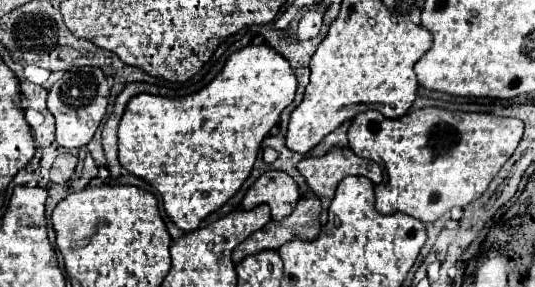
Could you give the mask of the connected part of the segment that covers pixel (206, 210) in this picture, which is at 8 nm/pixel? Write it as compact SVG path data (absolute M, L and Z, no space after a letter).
M247 46L229 56L223 70L203 90L185 98L139 94L129 100L119 122L119 162L137 178L151 184L163 198L169 218L181 230L199 228L201 220L219 210L249 178L263 138L293 102L297 78L287 60L269 46Z

